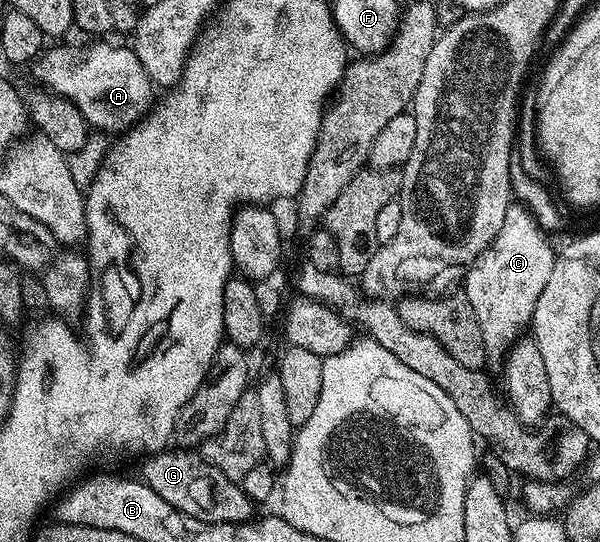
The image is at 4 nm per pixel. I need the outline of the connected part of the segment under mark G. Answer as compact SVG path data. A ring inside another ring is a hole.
M187 449L171 450L156 451L142 460L142 482L147 483L149 489L157 493L157 497L169 501L173 509L181 509L181 513L189 513L189 517L197 517L197 521L206 523L245 523L252 518L252 499L236 480L227 479L225 473L209 465L202 454L192 453Z

